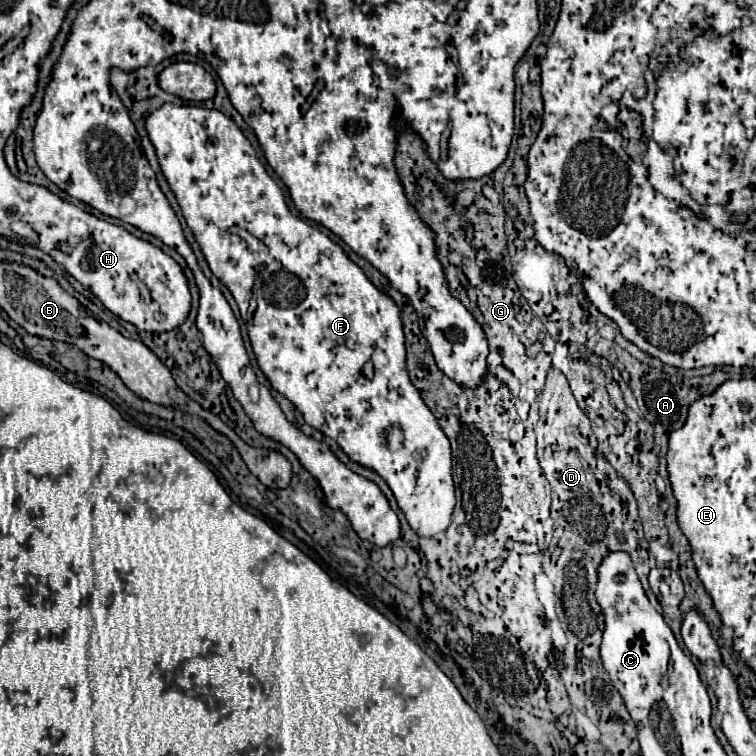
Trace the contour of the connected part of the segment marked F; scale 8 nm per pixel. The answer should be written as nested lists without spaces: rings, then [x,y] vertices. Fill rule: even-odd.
[[[165,103],[155,113],[151,113],[147,117],[147,133],[149,133],[151,143],[155,145],[161,171],[163,171],[171,191],[175,193],[175,197],[177,197],[177,201],[181,205],[183,217],[185,217],[189,229],[193,231],[197,243],[201,245],[201,251],[203,251],[203,255],[205,255],[213,275],[231,291],[231,295],[235,297],[235,301],[239,305],[241,319],[247,323],[247,331],[249,331],[249,339],[251,339],[251,345],[253,345],[253,353],[257,357],[257,363],[259,363],[261,371],[269,379],[271,387],[275,391],[279,391],[283,397],[287,397],[303,413],[303,419],[311,427],[315,427],[315,429],[323,431],[327,437],[335,439],[339,443],[339,447],[355,463],[377,471],[387,481],[387,485],[395,493],[399,509],[405,513],[411,529],[419,537],[433,537],[433,535],[445,531],[449,527],[449,523],[451,523],[451,515],[453,515],[453,509],[455,509],[455,485],[453,485],[453,477],[451,477],[451,447],[449,447],[449,439],[445,439],[445,433],[439,427],[437,419],[433,417],[429,407],[423,403],[419,391],[415,389],[415,385],[411,383],[411,379],[407,375],[407,367],[405,367],[405,337],[403,337],[403,325],[401,325],[401,311],[395,305],[395,301],[389,295],[385,295],[383,291],[379,291],[369,281],[369,277],[363,273],[363,269],[357,267],[335,241],[331,241],[325,233],[321,233],[319,229],[311,227],[303,219],[295,217],[287,209],[287,201],[283,197],[281,187],[267,175],[265,167],[261,165],[261,161],[255,155],[255,149],[251,147],[251,143],[247,141],[247,137],[241,133],[241,129],[237,127],[237,123],[233,119],[225,117],[221,111],[215,111],[215,109],[201,109],[201,107],[193,107],[193,105],[177,107],[177,105]],[[257,265],[263,265],[263,269],[265,269],[263,271],[263,287],[261,287],[261,291],[253,289],[253,285],[255,285],[255,267]],[[367,363],[373,365],[373,377],[365,377],[363,375],[363,367]],[[391,425],[397,425],[405,433],[403,449],[401,451],[389,451],[387,449],[385,429],[391,427]]]

